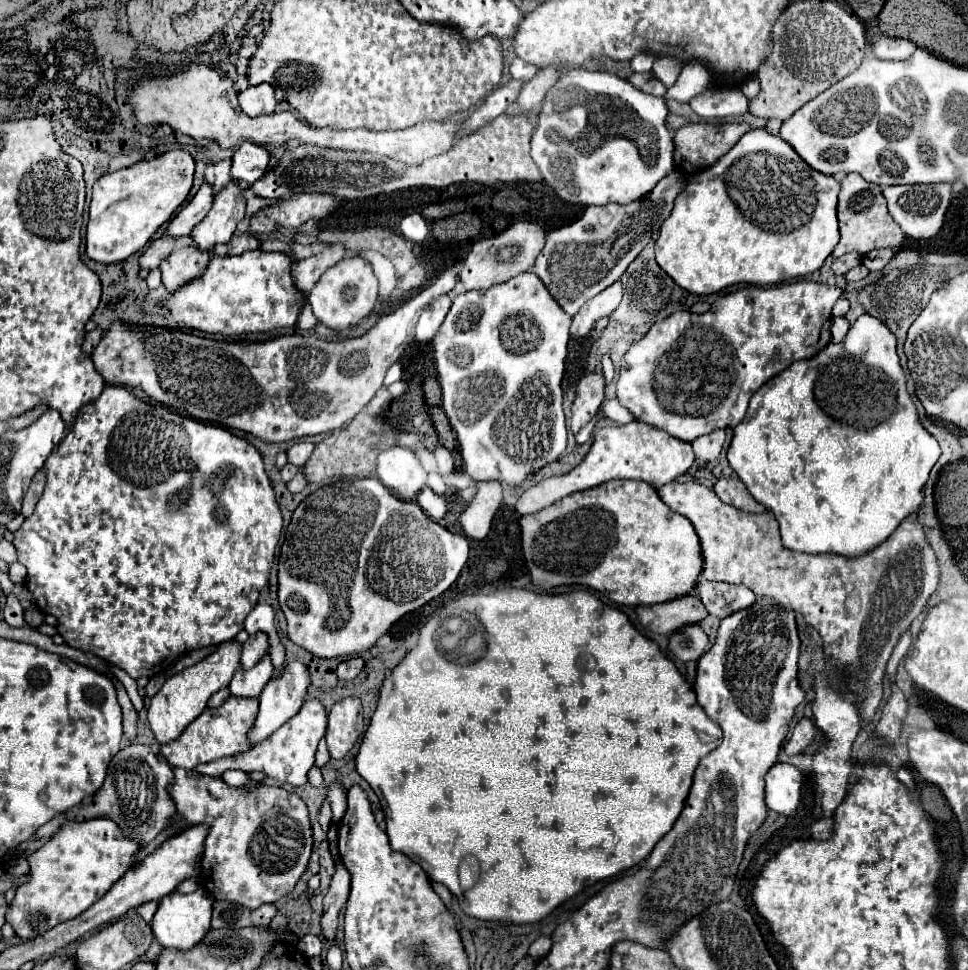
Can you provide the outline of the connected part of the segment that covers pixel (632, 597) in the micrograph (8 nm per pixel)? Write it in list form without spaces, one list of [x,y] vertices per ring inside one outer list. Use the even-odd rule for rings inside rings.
[[[611,480],[607,484],[599,484],[599,488],[565,496],[541,512],[523,516],[521,544],[527,570],[535,586],[547,590],[563,584],[581,584],[601,592],[611,602],[625,606],[659,604],[685,596],[699,582],[699,568],[703,568],[703,560],[699,560],[699,536],[695,536],[695,528],[687,524],[685,516],[671,512],[671,508],[659,500],[659,494],[653,486],[639,480]],[[583,512],[587,512],[587,520],[581,516],[583,520],[579,522],[579,516],[575,514]],[[573,522],[577,524],[575,528],[571,528]]]

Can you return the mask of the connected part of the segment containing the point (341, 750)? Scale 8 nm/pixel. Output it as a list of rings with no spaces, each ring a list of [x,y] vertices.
[[[355,696],[343,698],[337,702],[329,712],[329,726],[327,726],[327,746],[331,758],[343,758],[363,734],[363,706],[361,700]]]

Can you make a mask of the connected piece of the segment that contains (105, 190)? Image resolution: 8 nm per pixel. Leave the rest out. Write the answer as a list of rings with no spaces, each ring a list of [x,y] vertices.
[[[169,150],[151,160],[141,160],[129,168],[101,176],[93,184],[93,194],[89,204],[89,224],[85,236],[89,258],[103,264],[115,264],[141,250],[147,244],[147,240],[153,236],[153,232],[161,224],[165,224],[171,218],[171,214],[185,202],[193,186],[193,170],[195,170],[195,160],[187,150]]]

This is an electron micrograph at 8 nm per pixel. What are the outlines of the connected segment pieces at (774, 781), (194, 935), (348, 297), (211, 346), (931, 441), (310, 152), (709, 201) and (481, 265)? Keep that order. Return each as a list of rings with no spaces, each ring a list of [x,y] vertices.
[[[777,762],[765,776],[765,804],[771,812],[793,816],[801,798],[803,772],[793,764]]]
[[[199,888],[191,894],[181,894],[177,890],[167,894],[159,902],[159,908],[151,920],[151,928],[153,928],[157,942],[161,946],[171,946],[171,948],[179,948],[179,950],[193,948],[209,932],[211,908],[213,908],[213,896],[205,888]]]
[[[353,256],[343,258],[335,266],[331,266],[319,282],[309,292],[309,304],[313,308],[313,314],[317,320],[333,330],[345,330],[349,326],[359,324],[375,306],[377,302],[377,278],[373,274],[373,268],[367,260]]]
[[[443,270],[435,284],[411,296],[401,308],[385,314],[361,338],[347,338],[341,342],[327,342],[315,336],[279,336],[267,342],[227,342],[209,340],[169,328],[143,328],[131,330],[123,322],[113,322],[111,330],[103,336],[91,360],[107,384],[121,384],[141,388],[149,398],[167,404],[177,414],[191,416],[211,426],[235,428],[253,434],[265,442],[287,442],[293,438],[313,436],[337,430],[347,424],[383,386],[387,368],[401,358],[405,348],[415,338],[415,324],[419,314],[435,302],[443,292],[449,294],[459,282],[459,272]]]
[[[861,314],[849,328],[847,336],[841,342],[829,342],[827,348],[819,350],[813,358],[799,360],[791,364],[787,370],[783,370],[779,376],[771,378],[767,384],[763,384],[749,402],[749,410],[745,418],[741,420],[739,426],[733,430],[733,440],[727,452],[729,466],[739,474],[751,496],[761,502],[767,510],[771,510],[781,526],[781,538],[783,544],[789,550],[797,552],[809,552],[809,554],[819,554],[819,552],[835,552],[843,556],[859,556],[863,552],[873,550],[877,544],[881,544],[907,516],[919,510],[923,502],[923,486],[929,478],[929,472],[933,464],[939,460],[941,448],[937,440],[923,428],[917,416],[917,408],[907,392],[905,386],[905,372],[899,364],[899,356],[895,350],[895,336],[891,330],[877,318],[869,314]]]
[[[501,114],[485,128],[479,128],[477,132],[455,142],[449,152],[433,156],[419,166],[403,164],[385,156],[371,156],[371,152],[343,152],[333,148],[315,148],[311,144],[293,144],[283,152],[277,168],[257,180],[251,190],[271,200],[287,200],[287,196],[295,196],[299,192],[329,192],[335,198],[349,200],[369,198],[413,186],[445,188],[455,182],[537,182],[541,180],[541,172],[529,156],[531,134],[533,122],[527,114]]]
[[[751,130],[743,136],[743,140],[739,140],[725,156],[721,156],[715,166],[705,168],[703,172],[695,174],[687,186],[683,188],[683,192],[677,196],[675,200],[675,208],[671,212],[671,216],[663,222],[661,230],[659,230],[659,238],[655,242],[655,262],[687,292],[693,294],[713,294],[729,284],[737,284],[737,282],[745,282],[745,284],[779,284],[783,280],[791,280],[791,278],[801,278],[807,276],[815,270],[819,270],[825,262],[825,258],[833,252],[833,248],[839,242],[839,228],[837,228],[837,194],[839,194],[839,182],[833,176],[825,176],[817,170],[813,170],[809,164],[805,164],[797,152],[783,142],[779,136],[769,134],[767,130]]]
[[[515,222],[507,230],[503,230],[497,236],[477,240],[471,246],[471,252],[463,260],[461,268],[461,286],[465,290],[477,290],[477,288],[491,288],[493,284],[507,282],[509,278],[533,268],[537,254],[543,250],[545,244],[545,230],[535,222]]]

